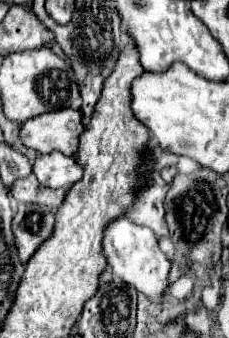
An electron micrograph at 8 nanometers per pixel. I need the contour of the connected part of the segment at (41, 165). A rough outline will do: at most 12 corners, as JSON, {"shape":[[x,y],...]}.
{"shape":[[52,151],[36,157],[32,173],[60,189],[82,179],[76,157]]}

